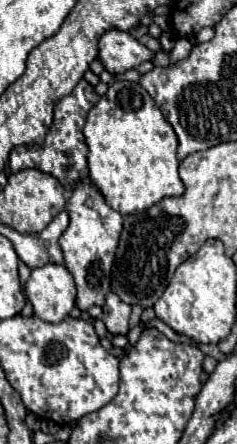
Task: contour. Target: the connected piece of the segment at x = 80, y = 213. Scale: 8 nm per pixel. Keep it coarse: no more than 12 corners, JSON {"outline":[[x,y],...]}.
{"outline":[[93,184],[67,200],[61,234],[77,306],[111,290],[123,218]]}

